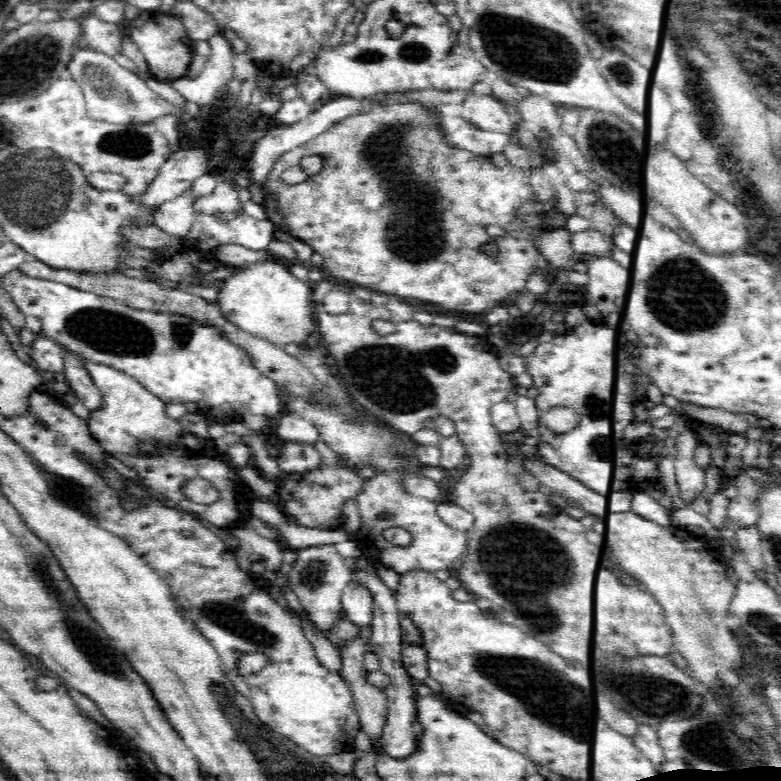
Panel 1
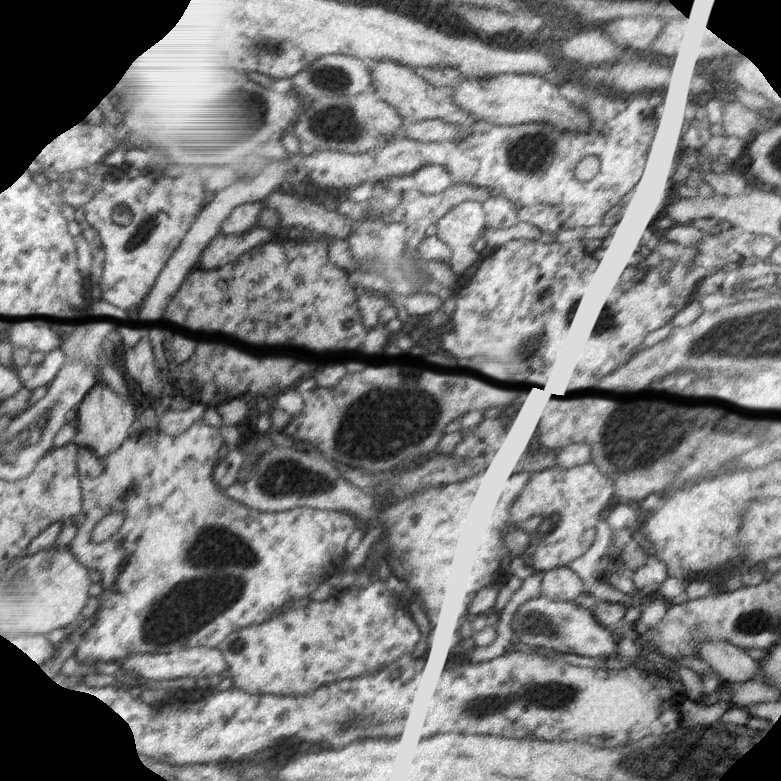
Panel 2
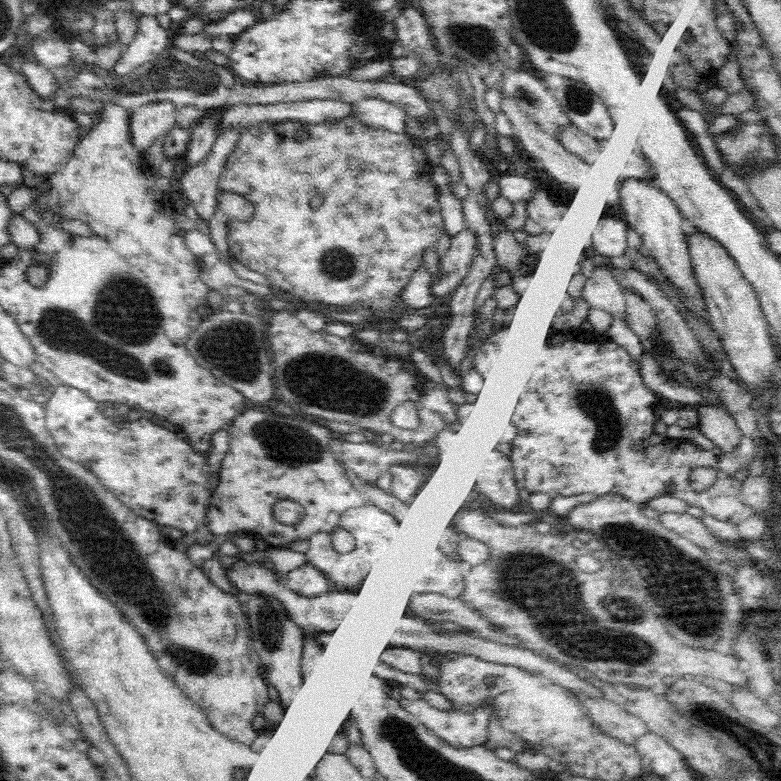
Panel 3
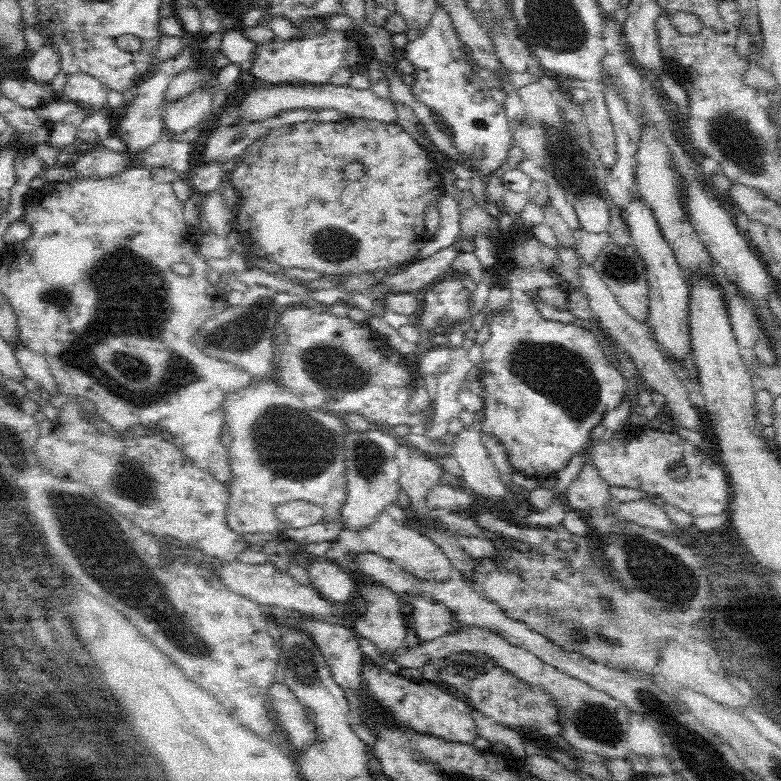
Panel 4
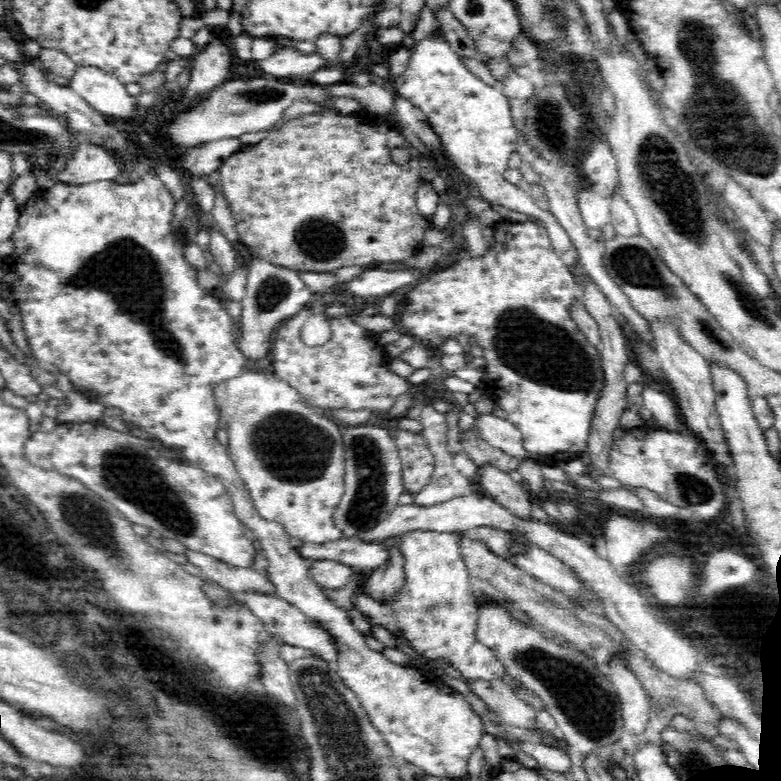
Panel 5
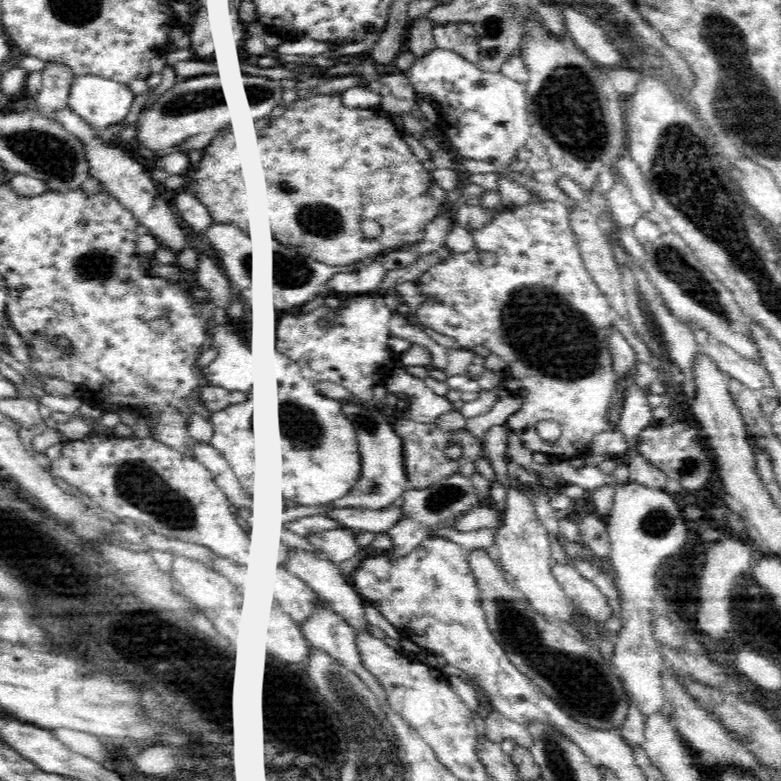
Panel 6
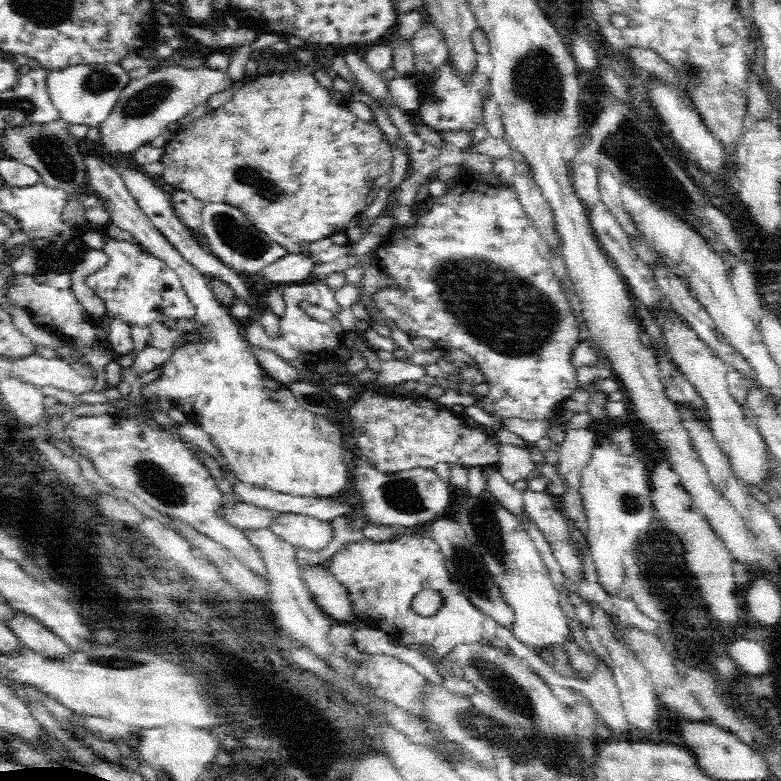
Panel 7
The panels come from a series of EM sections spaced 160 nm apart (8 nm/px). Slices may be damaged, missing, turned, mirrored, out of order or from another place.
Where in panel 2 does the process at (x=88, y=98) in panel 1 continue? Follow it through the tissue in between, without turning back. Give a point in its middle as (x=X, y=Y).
(x=11, y=452)

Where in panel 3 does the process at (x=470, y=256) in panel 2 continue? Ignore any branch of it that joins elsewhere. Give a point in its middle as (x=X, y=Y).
(x=603, y=290)

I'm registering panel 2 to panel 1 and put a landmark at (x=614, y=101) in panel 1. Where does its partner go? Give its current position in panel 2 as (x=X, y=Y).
(x=327, y=102)

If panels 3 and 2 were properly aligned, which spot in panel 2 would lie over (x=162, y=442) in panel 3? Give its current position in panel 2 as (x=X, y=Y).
(x=332, y=604)

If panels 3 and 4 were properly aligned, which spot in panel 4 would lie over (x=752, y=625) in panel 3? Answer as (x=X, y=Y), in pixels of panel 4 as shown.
(x=738, y=628)

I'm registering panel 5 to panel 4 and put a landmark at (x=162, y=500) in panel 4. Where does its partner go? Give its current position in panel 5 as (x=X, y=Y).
(x=158, y=501)

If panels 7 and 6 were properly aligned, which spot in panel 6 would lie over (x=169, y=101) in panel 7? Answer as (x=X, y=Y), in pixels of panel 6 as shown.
(x=185, y=108)

